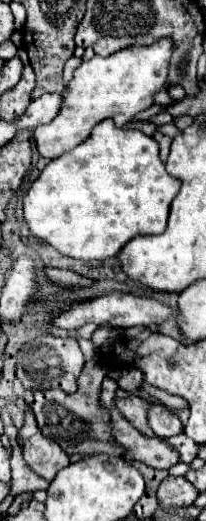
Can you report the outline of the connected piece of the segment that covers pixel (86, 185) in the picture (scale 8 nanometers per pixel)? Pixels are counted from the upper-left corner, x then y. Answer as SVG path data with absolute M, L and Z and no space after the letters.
M113 120L99 122L91 136L67 154L49 160L41 176L33 182L23 200L29 230L51 244L65 256L79 260L113 258L119 250L139 234L161 234L167 228L169 204L181 188L181 180L173 178L159 158L159 146L151 136L139 130L121 130Z

